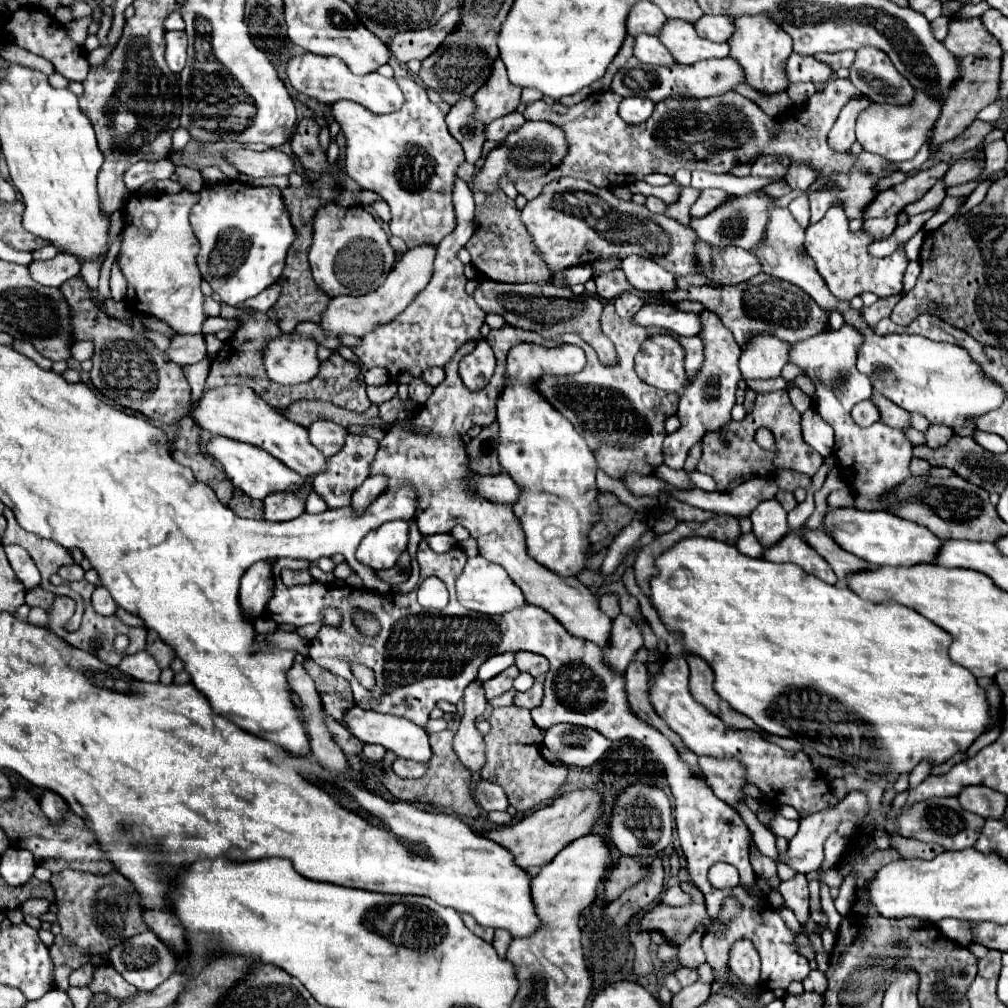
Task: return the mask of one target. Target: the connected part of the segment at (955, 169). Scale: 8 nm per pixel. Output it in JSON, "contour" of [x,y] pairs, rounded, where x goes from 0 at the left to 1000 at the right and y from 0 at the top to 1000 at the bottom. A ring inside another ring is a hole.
{"contour":[[[957,155],[953,159],[949,159],[943,169],[939,171],[939,175],[936,177],[938,181],[938,188],[943,185],[951,185],[957,181],[967,179],[971,173],[975,171],[975,161],[969,161],[965,155]]]}

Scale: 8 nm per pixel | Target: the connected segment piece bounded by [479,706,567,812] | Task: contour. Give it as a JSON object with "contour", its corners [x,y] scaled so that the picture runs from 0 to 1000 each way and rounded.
{"contour":[[[513,700],[491,702],[485,710],[485,718],[487,724],[485,728],[481,728],[483,758],[475,770],[483,776],[495,778],[501,784],[505,798],[511,800],[515,806],[529,804],[537,796],[545,794],[561,776],[563,762],[551,762],[535,748],[535,740],[539,736],[541,724],[531,720],[527,706]]]}

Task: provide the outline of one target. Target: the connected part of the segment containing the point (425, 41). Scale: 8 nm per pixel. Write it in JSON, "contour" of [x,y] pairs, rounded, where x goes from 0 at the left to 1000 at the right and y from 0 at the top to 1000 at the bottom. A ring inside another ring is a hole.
{"contour":[[[457,6],[445,10],[438,18],[438,22],[434,22],[428,28],[404,32],[404,44],[386,44],[386,50],[400,63],[410,58],[422,60],[439,44],[441,36],[447,34],[453,28],[453,24],[457,24]]]}

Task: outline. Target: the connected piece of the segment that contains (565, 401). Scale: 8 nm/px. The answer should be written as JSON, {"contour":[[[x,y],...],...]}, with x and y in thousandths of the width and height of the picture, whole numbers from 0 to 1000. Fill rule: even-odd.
{"contour":[[[606,300],[600,302],[598,313],[596,313],[596,325],[606,335],[606,339],[612,345],[614,361],[608,365],[600,365],[594,357],[588,345],[580,341],[572,331],[559,331],[549,335],[549,343],[559,341],[570,341],[578,345],[582,353],[582,361],[576,369],[566,373],[543,373],[535,375],[531,381],[535,391],[551,405],[555,407],[568,425],[580,435],[584,444],[588,446],[594,464],[614,476],[624,468],[634,468],[636,472],[650,468],[658,460],[658,448],[656,440],[662,433],[660,429],[660,417],[664,413],[672,411],[672,389],[658,389],[648,387],[640,379],[634,377],[628,365],[628,355],[636,345],[636,339],[644,333],[656,329],[654,325],[640,325],[630,321],[626,315],[612,313]]]}

